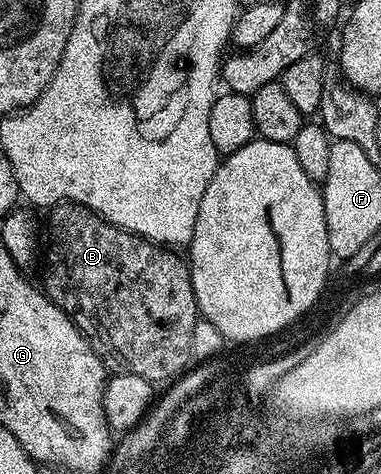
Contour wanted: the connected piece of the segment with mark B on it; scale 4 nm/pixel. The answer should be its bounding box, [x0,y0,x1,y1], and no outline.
[41,202,200,384]

